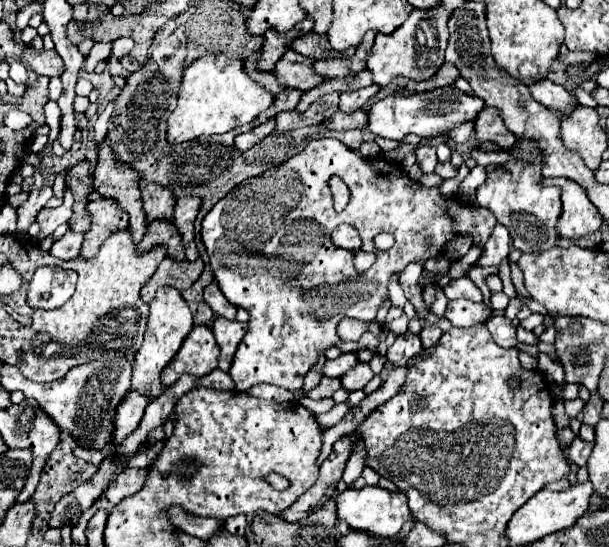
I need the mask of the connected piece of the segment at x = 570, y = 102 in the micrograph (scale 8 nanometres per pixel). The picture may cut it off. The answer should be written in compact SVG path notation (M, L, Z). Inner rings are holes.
M548 79L532 83L528 85L528 89L530 95L548 109L558 109L562 113L568 113L572 107L576 107L576 99L562 85L556 85Z

